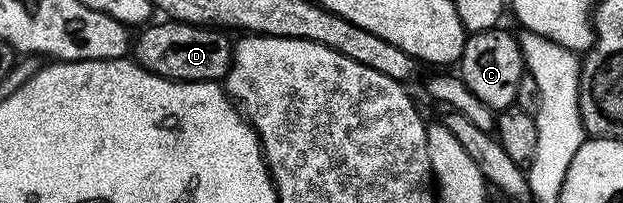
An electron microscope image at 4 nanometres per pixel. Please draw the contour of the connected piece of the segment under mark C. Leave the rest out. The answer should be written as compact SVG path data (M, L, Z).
M501 29L468 33L457 63L458 77L463 79L469 92L473 92L473 96L477 96L481 104L496 112L515 105L517 88L521 85L521 76L525 72L523 49L519 46L519 38Z

